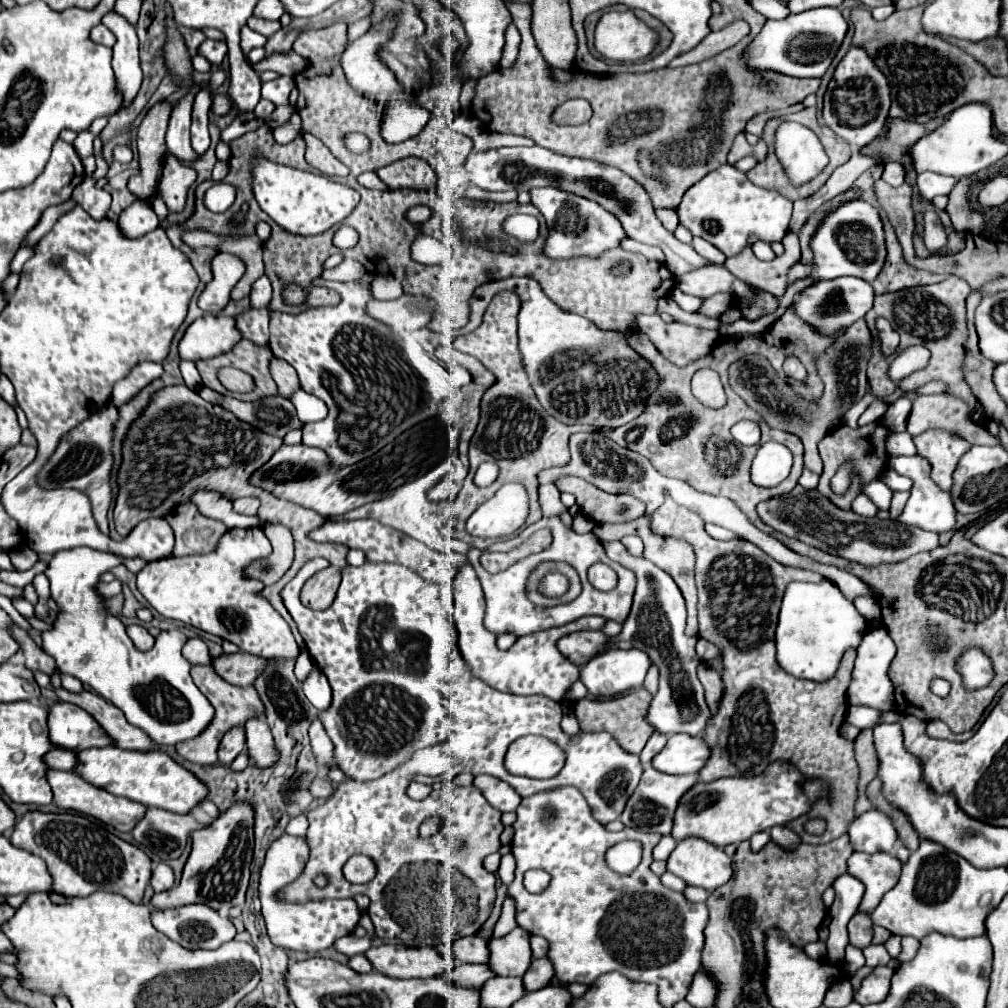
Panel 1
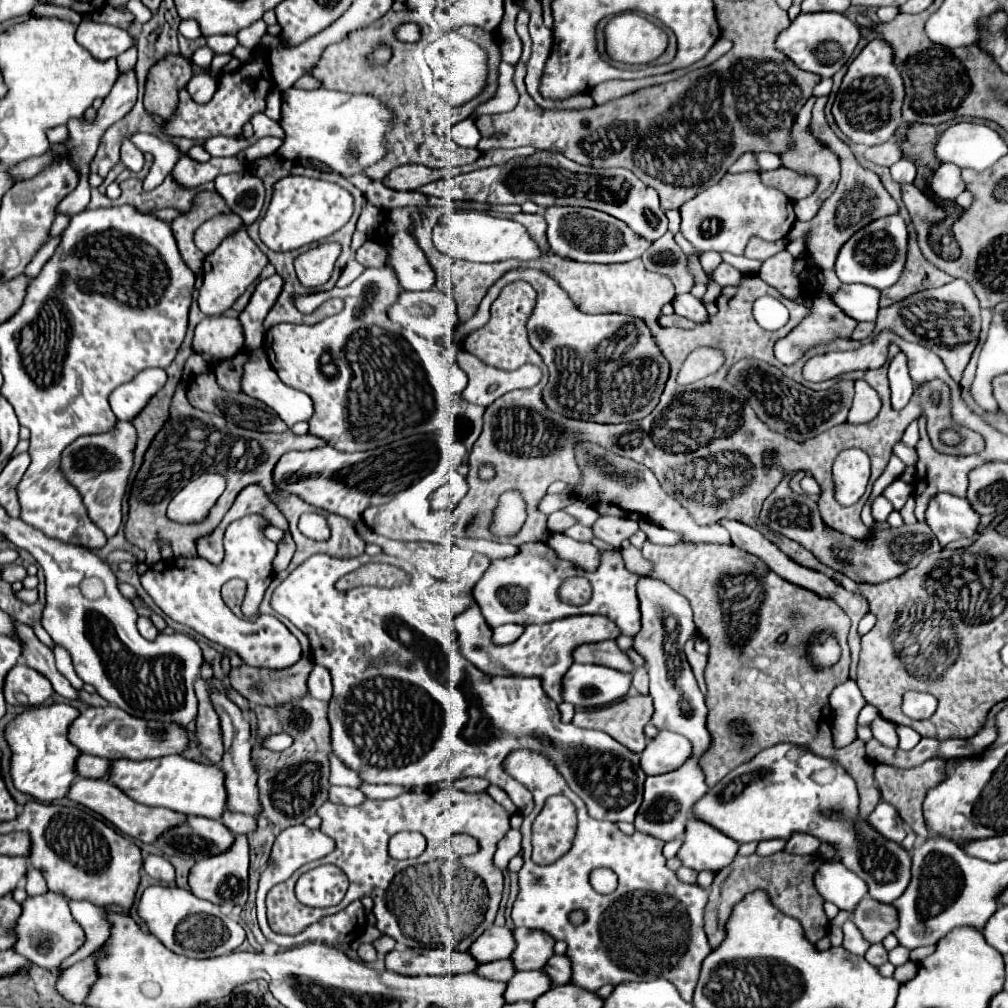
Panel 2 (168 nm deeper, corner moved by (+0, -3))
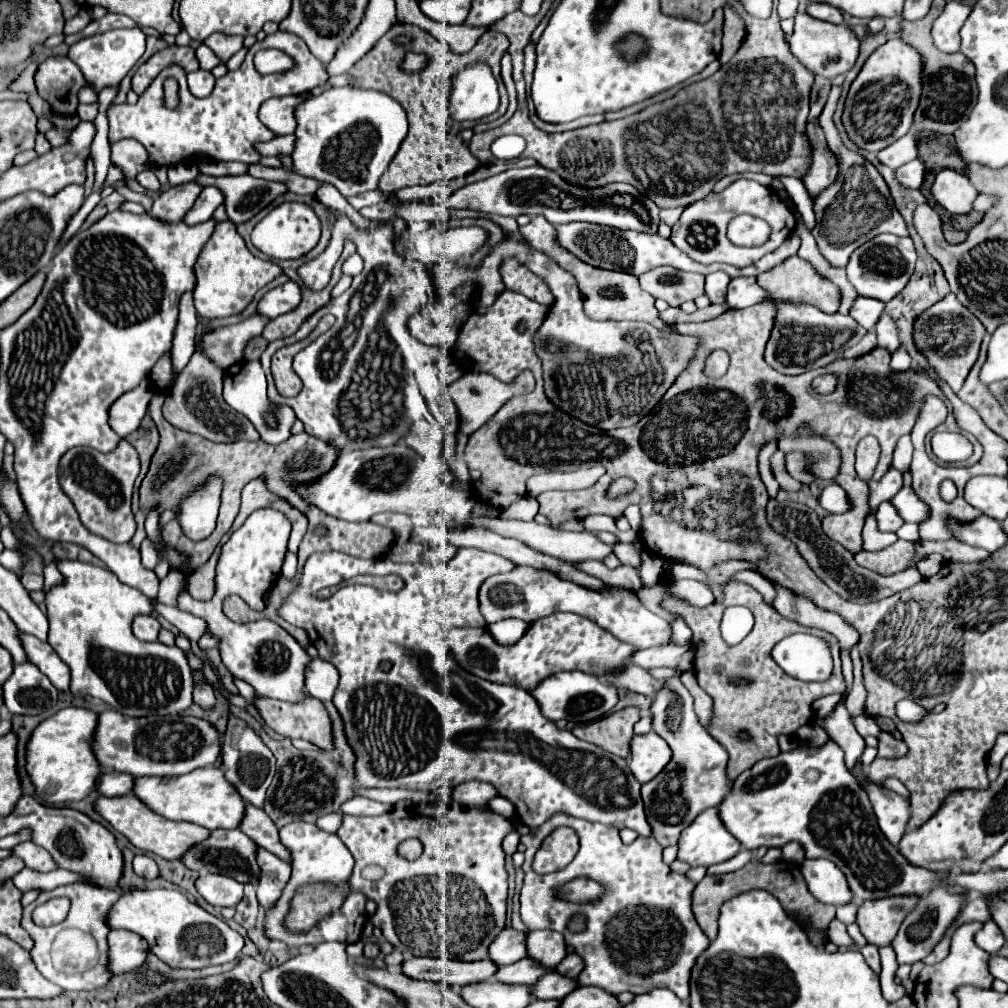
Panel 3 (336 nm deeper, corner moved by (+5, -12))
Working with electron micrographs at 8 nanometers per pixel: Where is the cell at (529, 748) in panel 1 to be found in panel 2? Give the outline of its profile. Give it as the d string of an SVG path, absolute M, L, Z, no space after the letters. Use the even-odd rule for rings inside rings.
M518 749L506 757L504 769L534 795L534 809L524 817L520 827L524 867L518 873L520 891L512 905L514 925L540 929L554 939L564 939L568 945L566 955L572 963L570 983L578 987L596 991L606 983L618 985L622 981L650 981L664 977L674 983L682 999L690 1003L700 965L710 953L704 933L708 891L676 879L676 873L666 867L662 839L638 831L634 835L624 835L614 823L592 819L584 801L568 787L558 769L546 755L540 755L540 751ZM552 793L562 793L574 803L578 829L566 855L550 865L536 865L530 859L530 827L542 805L542 795L546 797ZM592 867L608 867L618 875L614 893L600 895L590 887L588 875ZM576 909L586 915L586 921L580 925L570 923L570 913Z

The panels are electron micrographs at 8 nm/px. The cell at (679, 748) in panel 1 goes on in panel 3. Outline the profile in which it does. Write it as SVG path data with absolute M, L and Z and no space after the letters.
M649 732L645 736L633 736L629 768L641 784L653 780L669 760L671 748L661 736L657 736L655 732Z

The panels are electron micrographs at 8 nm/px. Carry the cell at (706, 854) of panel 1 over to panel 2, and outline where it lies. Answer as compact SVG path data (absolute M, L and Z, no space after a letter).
M690 815L686 823L684 843L678 851L678 859L684 867L694 871L718 873L728 867L738 851L738 843L716 831L714 827L698 821Z

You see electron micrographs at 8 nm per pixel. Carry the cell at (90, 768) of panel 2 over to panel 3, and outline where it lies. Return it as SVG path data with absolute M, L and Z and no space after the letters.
M105 772L99 778L97 792L101 792L103 796L127 796L133 792L133 784L135 784L135 778L129 774Z

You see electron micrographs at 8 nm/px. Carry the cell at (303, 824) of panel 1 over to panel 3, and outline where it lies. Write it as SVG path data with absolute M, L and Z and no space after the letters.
M331 812L331 814L325 814L317 820L317 826L325 832L337 832L337 828L341 826L341 820L343 820L343 812Z

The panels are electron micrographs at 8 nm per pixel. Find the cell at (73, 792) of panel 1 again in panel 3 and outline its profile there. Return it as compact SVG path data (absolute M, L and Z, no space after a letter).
M135 794L119 796L119 798L99 798L97 800L97 812L123 836L129 838L129 842L145 852L155 852L157 856L165 860L181 860L193 844L199 844L201 840L207 840L211 836L211 830L205 830L203 826L191 824L191 822L175 822L167 820L159 814L155 814L151 808L147 808Z

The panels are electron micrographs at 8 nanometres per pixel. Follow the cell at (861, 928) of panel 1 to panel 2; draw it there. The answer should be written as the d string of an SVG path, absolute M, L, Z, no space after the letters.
M864 897L852 913L854 925L860 929L862 937L868 943L880 943L898 927L896 909L884 903L878 903L870 897Z

